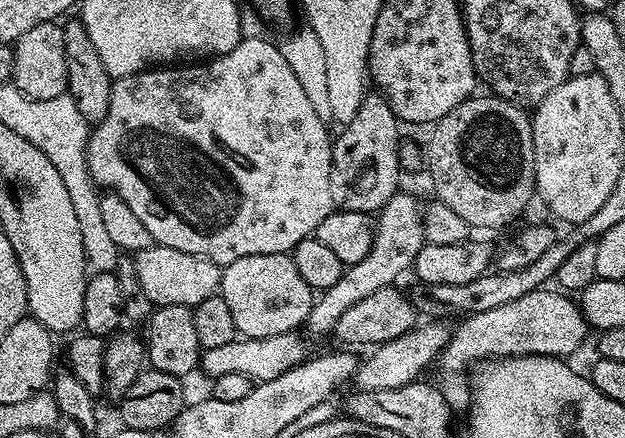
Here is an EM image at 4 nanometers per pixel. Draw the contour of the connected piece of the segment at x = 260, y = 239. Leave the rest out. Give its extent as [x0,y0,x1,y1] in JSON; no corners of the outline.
[85,36,335,268]

